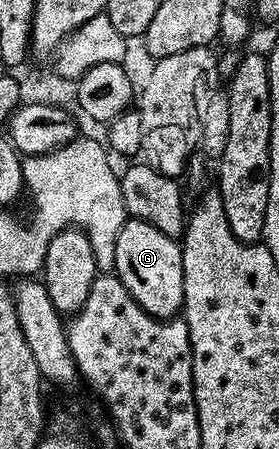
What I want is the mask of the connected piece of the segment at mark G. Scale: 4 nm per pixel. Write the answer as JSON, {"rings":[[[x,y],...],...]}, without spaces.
{"rings":[[[131,218],[125,220],[115,243],[115,259],[112,270],[117,278],[123,281],[123,285],[131,293],[131,297],[135,297],[138,305],[156,319],[172,319],[184,308],[182,265],[181,244],[178,240],[167,237],[167,233],[159,233],[159,229],[155,229],[155,225],[147,225],[147,221]]]}

